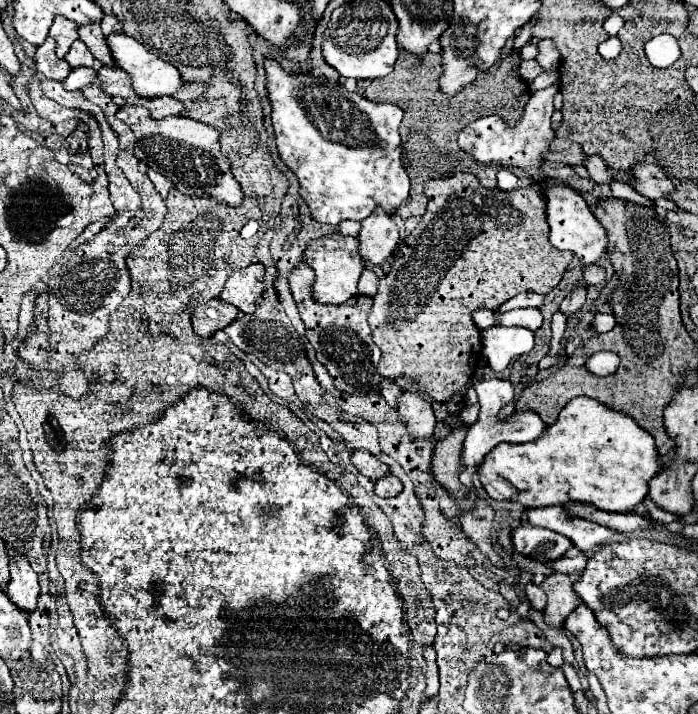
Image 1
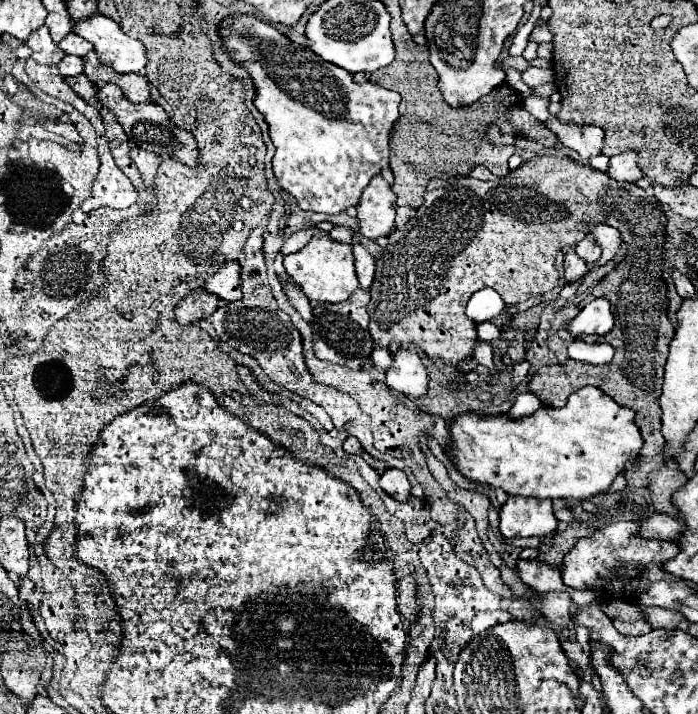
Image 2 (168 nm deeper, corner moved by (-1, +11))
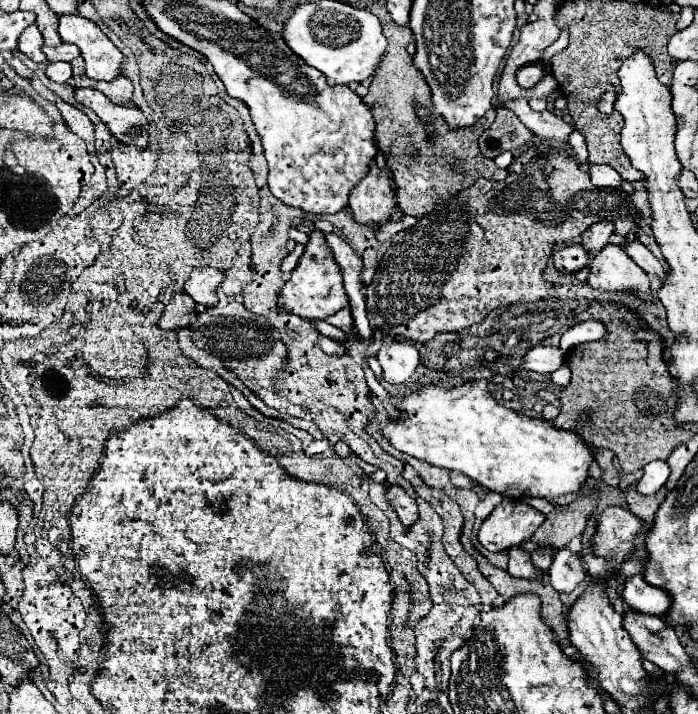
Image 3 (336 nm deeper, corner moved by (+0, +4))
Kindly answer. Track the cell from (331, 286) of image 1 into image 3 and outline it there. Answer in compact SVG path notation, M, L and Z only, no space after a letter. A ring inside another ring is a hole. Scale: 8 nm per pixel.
M308 216L304 217L302 225L312 226L310 242L308 242L302 258L298 260L296 268L292 270L290 280L280 290L280 306L286 312L292 312L304 320L326 320L328 316L332 316L338 310L342 310L344 306L348 306L348 296L346 296L346 288L344 288L344 280L342 280L342 268L336 262L332 248L326 244L324 234L314 226Z

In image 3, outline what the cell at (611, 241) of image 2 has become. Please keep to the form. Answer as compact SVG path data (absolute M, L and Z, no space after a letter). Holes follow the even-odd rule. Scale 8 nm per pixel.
M606 244L606 248L592 260L588 284L600 292L632 290L638 292L644 300L650 300L648 276L630 256L626 256L618 244Z

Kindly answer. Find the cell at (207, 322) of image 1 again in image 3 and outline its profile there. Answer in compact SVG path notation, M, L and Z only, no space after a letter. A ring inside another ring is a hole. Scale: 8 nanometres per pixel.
M180 292L172 296L172 300L166 304L162 318L160 318L160 328L178 330L182 326L196 322L196 318L198 318L196 302L186 292Z

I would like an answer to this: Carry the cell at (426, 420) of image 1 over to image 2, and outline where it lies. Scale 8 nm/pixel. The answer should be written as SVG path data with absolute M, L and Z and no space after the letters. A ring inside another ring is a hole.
M397 349L391 353L393 363L387 369L385 383L407 397L423 397L427 393L427 369L415 349Z

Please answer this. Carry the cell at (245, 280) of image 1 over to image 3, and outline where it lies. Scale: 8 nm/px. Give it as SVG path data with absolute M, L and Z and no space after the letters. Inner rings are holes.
M202 268L192 272L192 276L188 278L188 284L184 286L184 292L190 294L196 300L196 304L214 306L218 304L216 290L222 282L224 282L224 272L216 268Z

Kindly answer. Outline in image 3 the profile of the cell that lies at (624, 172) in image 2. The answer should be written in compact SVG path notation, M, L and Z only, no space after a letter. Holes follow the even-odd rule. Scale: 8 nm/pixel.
M590 164L590 176L592 176L592 184L604 188L604 186L610 186L610 188L618 188L622 184L622 176L608 164L604 166L596 166L596 164Z

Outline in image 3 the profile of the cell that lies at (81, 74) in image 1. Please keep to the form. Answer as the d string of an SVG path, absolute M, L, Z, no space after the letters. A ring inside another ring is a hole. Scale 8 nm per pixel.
M52 62L46 66L46 76L54 82L68 82L72 78L72 68L68 62Z

